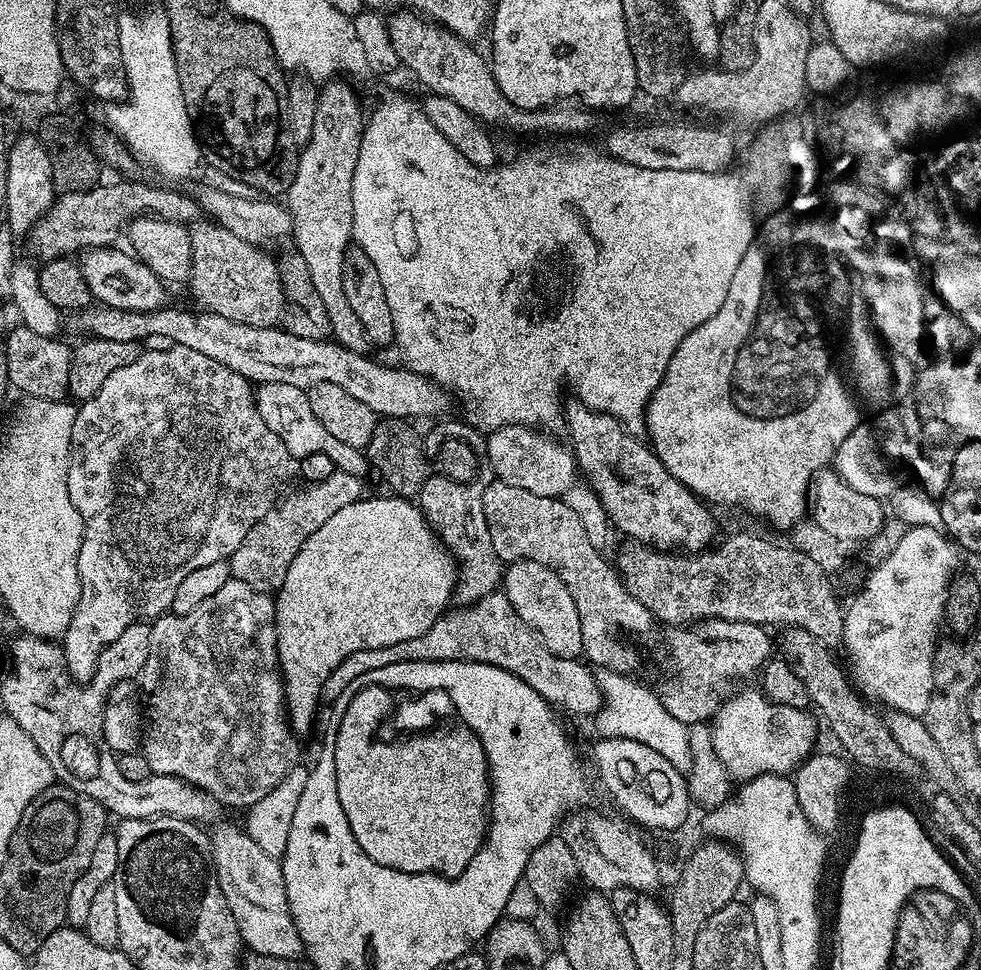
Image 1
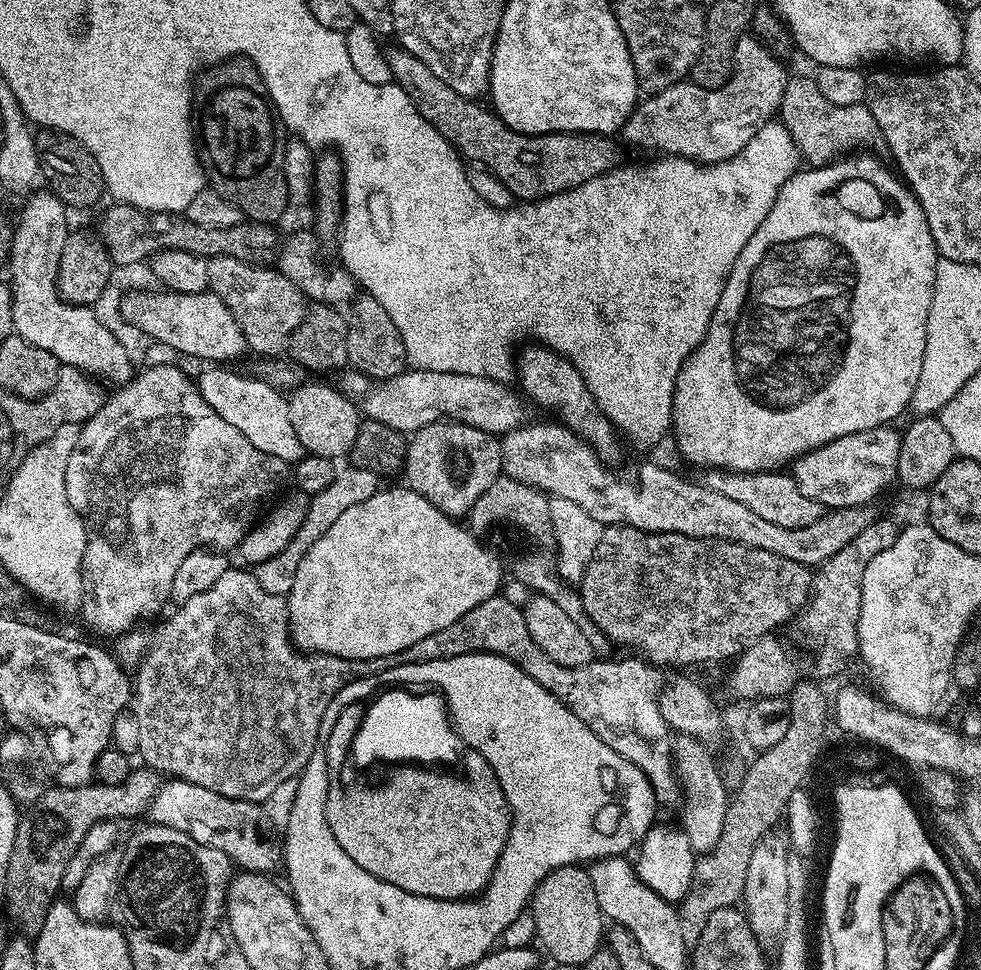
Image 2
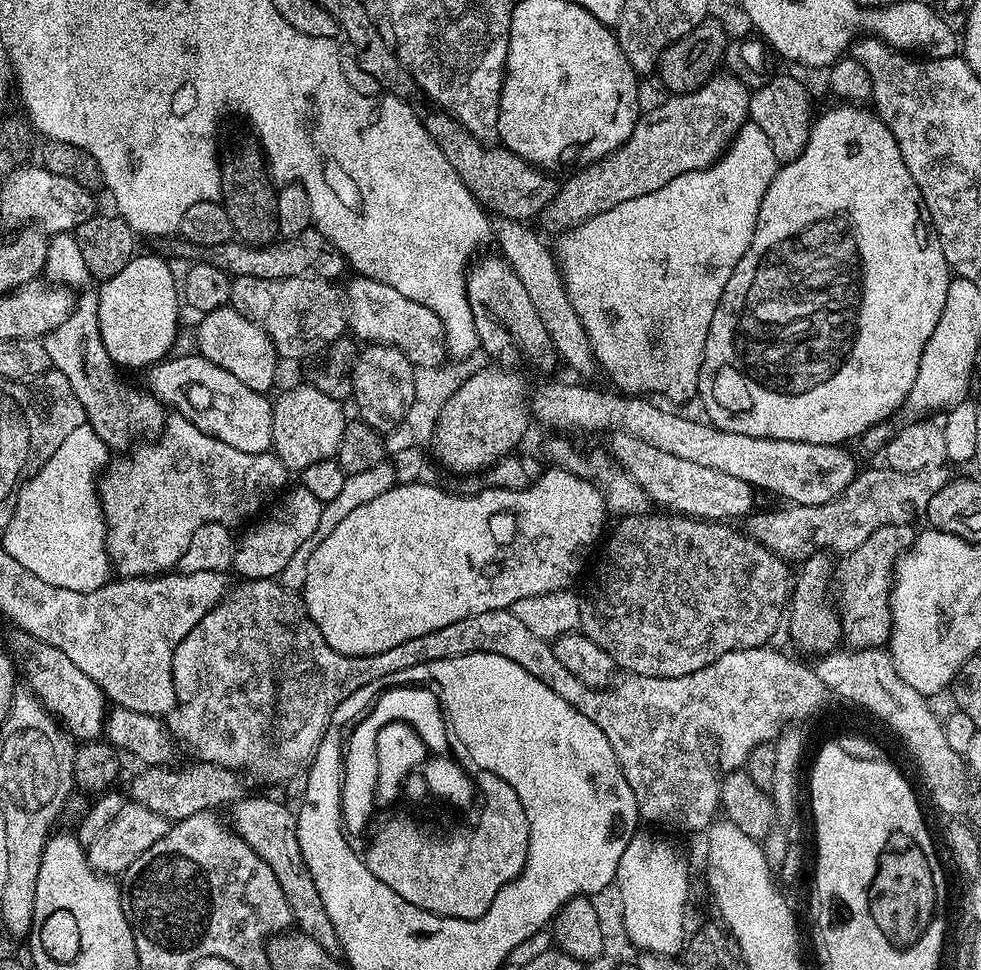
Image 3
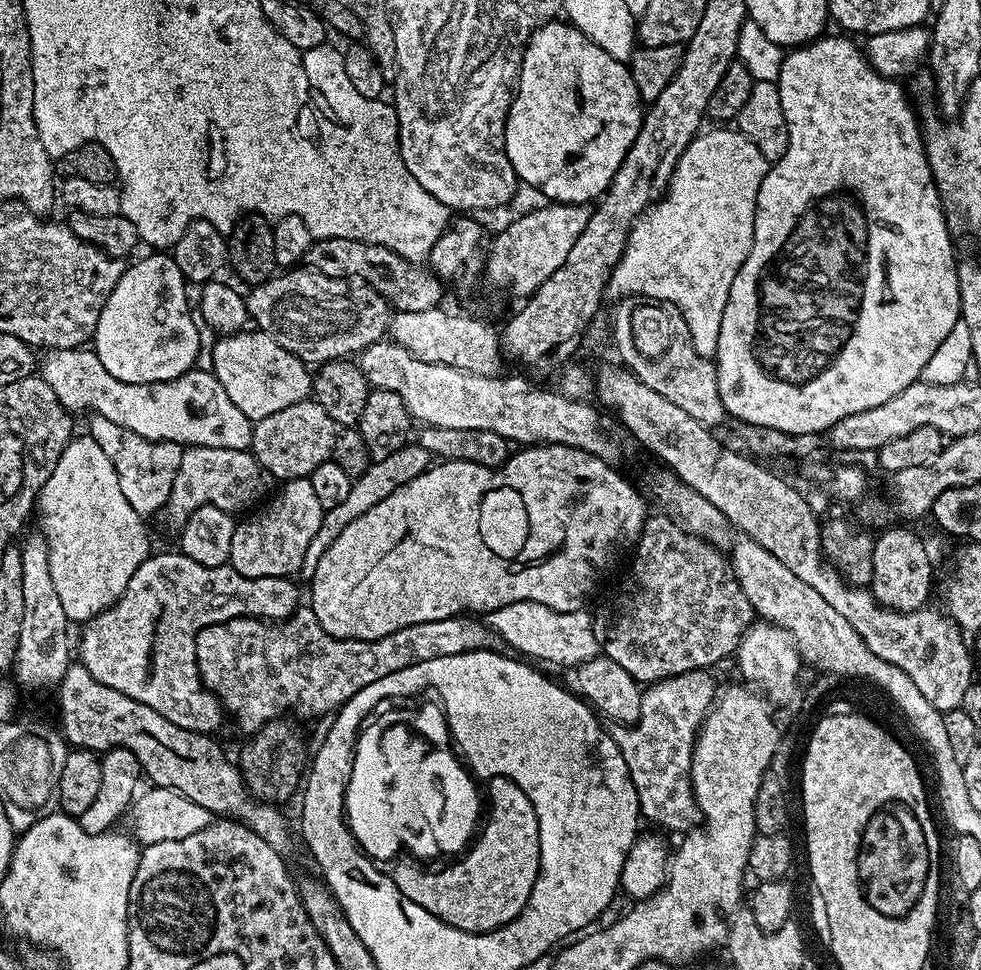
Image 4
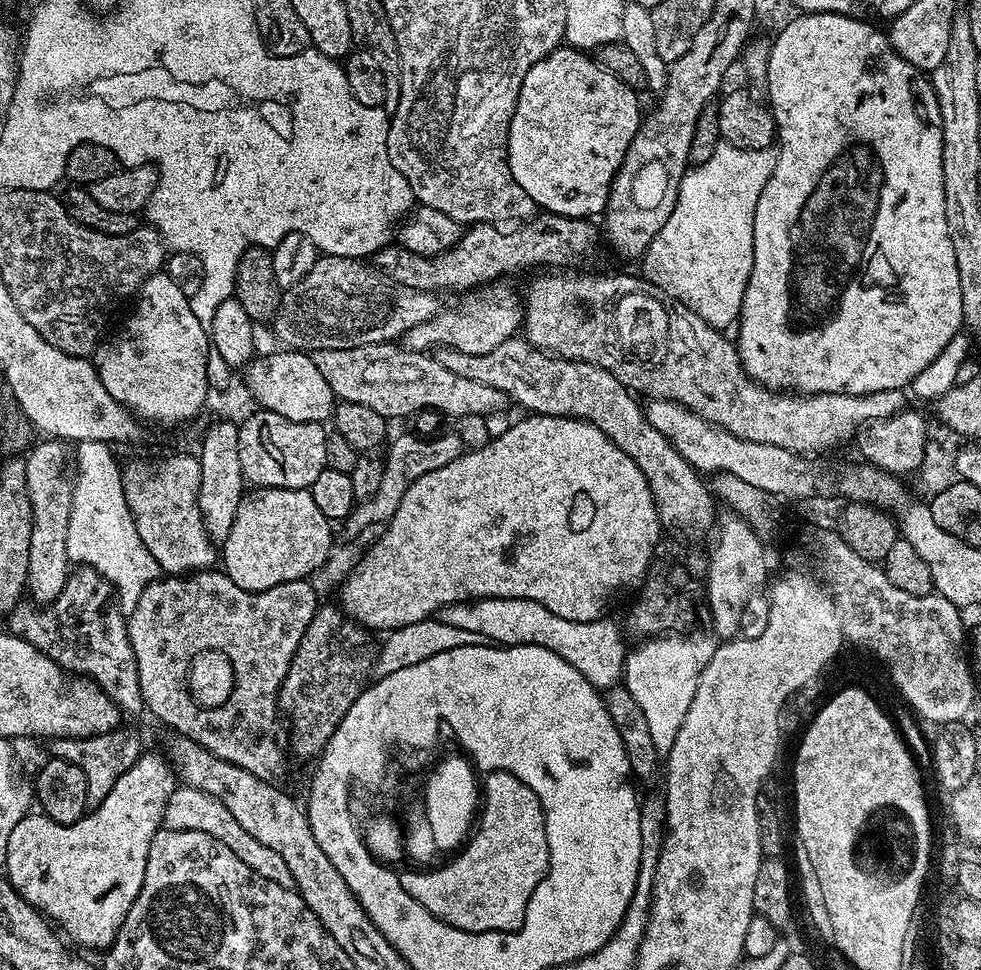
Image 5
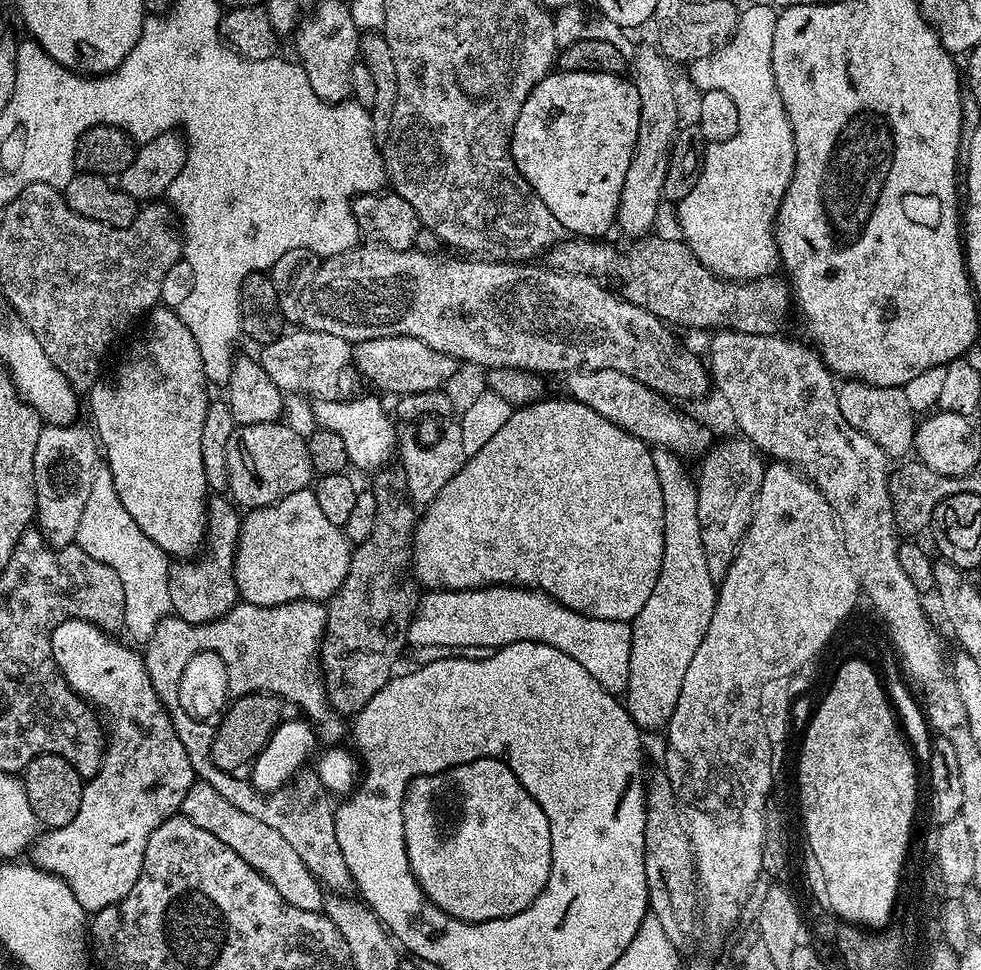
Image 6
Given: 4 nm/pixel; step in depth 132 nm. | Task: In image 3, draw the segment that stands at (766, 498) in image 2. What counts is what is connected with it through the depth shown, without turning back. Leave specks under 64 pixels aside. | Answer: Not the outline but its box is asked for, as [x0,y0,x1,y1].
[608,432,754,522]

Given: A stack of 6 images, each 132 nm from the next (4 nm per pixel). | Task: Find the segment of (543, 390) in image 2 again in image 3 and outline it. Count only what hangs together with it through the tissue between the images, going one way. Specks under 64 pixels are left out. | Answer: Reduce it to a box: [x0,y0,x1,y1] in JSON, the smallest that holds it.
[466,255,558,372]

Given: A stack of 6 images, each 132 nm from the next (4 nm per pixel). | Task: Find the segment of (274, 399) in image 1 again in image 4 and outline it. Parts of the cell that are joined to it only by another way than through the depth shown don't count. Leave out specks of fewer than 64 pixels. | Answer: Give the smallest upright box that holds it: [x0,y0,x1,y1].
[42,347,254,451]

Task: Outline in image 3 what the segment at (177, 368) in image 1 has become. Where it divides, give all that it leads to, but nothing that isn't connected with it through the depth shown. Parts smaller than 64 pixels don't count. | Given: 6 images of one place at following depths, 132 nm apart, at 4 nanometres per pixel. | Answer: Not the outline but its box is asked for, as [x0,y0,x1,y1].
[98,414,290,578]

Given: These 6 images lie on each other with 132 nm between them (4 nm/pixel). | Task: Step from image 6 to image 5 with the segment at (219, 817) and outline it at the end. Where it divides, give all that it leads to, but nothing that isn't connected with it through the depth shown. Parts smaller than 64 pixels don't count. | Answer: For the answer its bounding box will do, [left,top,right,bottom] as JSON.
[163,786,293,887]

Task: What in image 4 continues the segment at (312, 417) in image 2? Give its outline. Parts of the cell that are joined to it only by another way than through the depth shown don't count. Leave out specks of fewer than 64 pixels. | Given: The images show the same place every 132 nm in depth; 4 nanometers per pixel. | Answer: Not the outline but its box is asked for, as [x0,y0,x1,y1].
[251,398,338,481]

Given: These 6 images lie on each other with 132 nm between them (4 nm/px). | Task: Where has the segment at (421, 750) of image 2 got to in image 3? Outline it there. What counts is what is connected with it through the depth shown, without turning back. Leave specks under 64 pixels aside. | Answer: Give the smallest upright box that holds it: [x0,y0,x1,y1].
[341,686,446,820]

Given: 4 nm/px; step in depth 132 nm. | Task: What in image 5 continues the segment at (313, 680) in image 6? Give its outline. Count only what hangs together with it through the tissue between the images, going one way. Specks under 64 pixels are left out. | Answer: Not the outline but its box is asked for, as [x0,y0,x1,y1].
[126,570,318,771]

